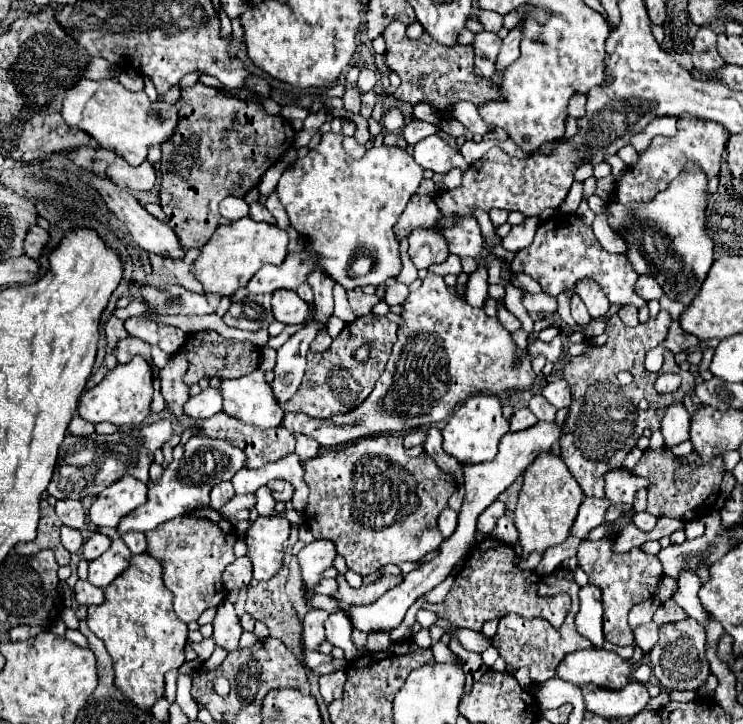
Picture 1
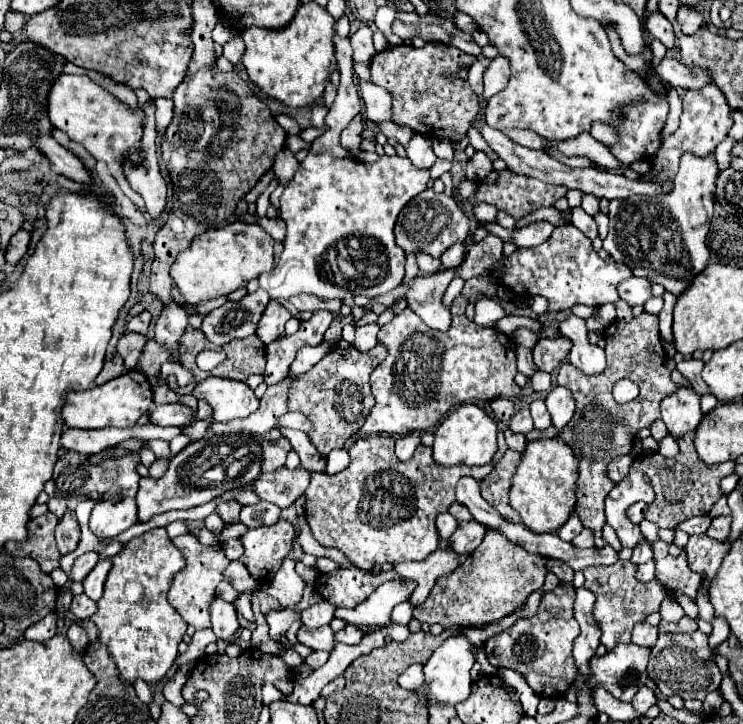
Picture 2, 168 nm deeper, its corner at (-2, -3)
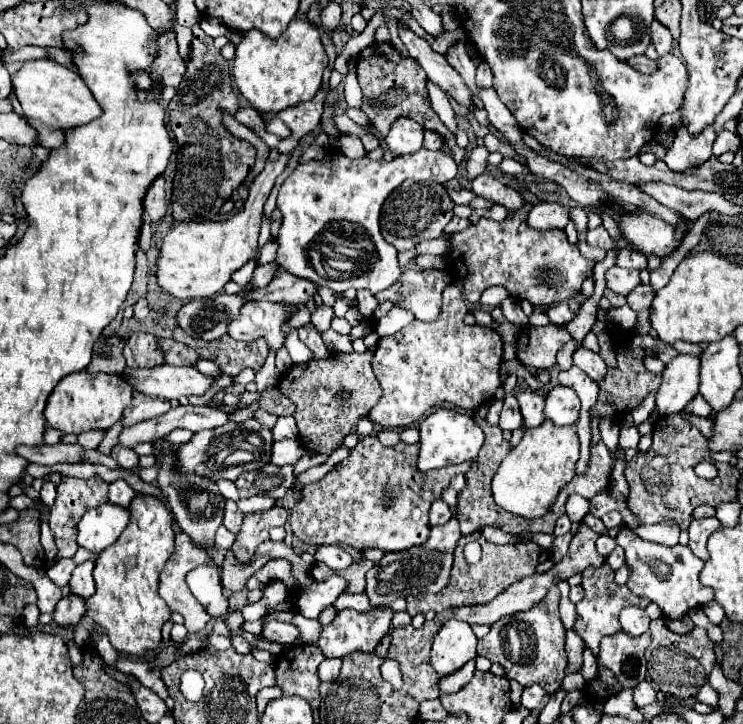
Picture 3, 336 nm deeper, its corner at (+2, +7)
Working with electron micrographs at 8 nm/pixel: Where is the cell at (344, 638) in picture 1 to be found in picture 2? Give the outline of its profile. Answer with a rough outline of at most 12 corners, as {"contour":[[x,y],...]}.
{"contour":[[329,624],[317,630],[301,628],[297,640],[313,650],[335,648]]}

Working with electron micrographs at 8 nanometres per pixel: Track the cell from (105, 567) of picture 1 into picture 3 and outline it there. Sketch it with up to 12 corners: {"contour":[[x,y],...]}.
{"contour":[[93,560],[79,564],[69,580],[73,594],[95,592]]}

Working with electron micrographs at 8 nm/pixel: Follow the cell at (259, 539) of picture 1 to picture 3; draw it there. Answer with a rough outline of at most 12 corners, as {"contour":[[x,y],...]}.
{"contour":[[285,508],[245,514],[233,554],[245,564],[269,530],[289,518]]}

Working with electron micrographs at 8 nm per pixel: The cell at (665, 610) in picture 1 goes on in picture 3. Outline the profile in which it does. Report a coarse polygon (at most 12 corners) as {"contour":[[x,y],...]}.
{"contour":[[689,616],[685,620],[665,620],[675,634],[689,634],[695,626]]}

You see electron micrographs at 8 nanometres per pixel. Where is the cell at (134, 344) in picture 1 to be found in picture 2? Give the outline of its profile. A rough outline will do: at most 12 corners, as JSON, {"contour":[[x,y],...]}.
{"contour":[[147,340],[137,370],[145,376],[159,374],[169,360],[169,350],[159,350],[155,340]]}

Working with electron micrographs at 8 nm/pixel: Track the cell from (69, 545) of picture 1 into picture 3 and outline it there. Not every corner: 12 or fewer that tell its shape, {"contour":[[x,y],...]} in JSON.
{"contour":[[61,476],[49,528],[57,558],[73,558],[77,522],[107,502],[109,484]]}

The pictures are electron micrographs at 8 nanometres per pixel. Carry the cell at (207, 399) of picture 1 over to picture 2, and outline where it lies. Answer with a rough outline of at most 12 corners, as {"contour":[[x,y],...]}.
{"contour":[[183,404],[151,406],[157,426],[197,422],[197,410]]}

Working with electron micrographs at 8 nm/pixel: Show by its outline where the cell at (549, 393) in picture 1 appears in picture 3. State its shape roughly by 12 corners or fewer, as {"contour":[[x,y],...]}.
{"contour":[[555,386],[545,398],[545,416],[555,426],[575,424],[579,396]]}

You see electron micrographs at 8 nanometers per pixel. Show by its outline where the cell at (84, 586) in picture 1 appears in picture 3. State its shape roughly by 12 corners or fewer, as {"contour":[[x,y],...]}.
{"contour":[[69,594],[57,602],[53,622],[75,628],[85,616],[85,600]]}

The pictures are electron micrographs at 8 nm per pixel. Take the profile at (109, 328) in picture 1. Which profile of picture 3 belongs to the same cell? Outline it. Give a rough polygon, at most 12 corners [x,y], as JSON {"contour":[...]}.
{"contour":[[137,332],[123,356],[129,368],[165,364],[157,338]]}

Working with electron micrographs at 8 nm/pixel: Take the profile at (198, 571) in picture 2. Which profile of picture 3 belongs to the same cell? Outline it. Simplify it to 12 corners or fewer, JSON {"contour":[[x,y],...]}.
{"contour":[[175,534],[175,552],[159,576],[159,596],[179,612],[189,634],[209,612],[195,600],[185,574],[209,556]]}

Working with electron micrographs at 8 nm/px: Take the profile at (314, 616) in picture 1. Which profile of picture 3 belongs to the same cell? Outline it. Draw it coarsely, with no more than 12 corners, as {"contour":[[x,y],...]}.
{"contour":[[333,574],[299,590],[297,610],[317,618],[347,588]]}

